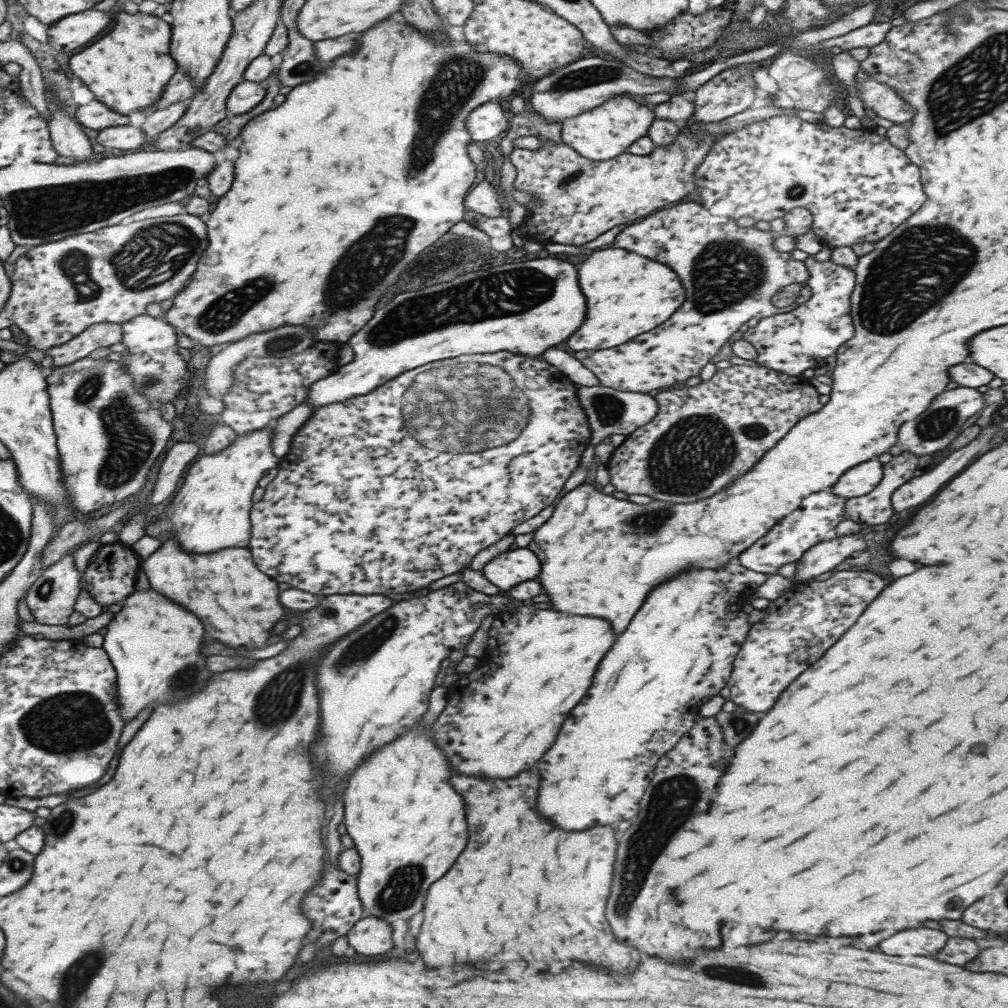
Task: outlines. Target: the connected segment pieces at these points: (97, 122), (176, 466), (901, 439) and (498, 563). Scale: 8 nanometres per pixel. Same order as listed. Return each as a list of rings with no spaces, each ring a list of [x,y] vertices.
[[[91,100],[89,104],[83,104],[75,110],[75,120],[83,126],[83,128],[91,128],[91,130],[107,130],[109,126],[121,126],[127,124],[125,116],[119,116],[115,112],[111,112],[109,108],[105,108],[103,104],[99,104],[97,100]]]
[[[179,442],[179,444],[171,446],[171,450],[165,454],[161,468],[159,468],[159,474],[157,474],[155,490],[151,494],[153,504],[163,502],[175,490],[183,468],[189,466],[191,458],[195,458],[197,452],[199,452],[199,446],[191,444],[191,442]]]
[[[955,388],[955,390],[947,390],[947,392],[939,394],[937,398],[933,398],[929,410],[925,410],[923,414],[919,414],[913,420],[901,424],[899,434],[897,434],[899,448],[903,452],[909,452],[909,454],[925,458],[925,460],[935,458],[939,452],[943,452],[959,436],[959,430],[967,418],[971,418],[987,408],[983,396],[985,394],[977,392],[977,388]]]
[[[529,548],[501,552],[481,568],[481,574],[499,590],[511,590],[515,584],[535,578],[537,572],[539,562]]]

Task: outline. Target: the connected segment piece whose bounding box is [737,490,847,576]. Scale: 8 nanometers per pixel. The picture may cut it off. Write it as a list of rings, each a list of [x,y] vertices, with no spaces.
[[[829,490],[825,492],[817,492],[817,494],[809,494],[807,498],[801,500],[801,504],[787,514],[785,518],[781,518],[781,522],[777,522],[765,536],[761,536],[753,546],[749,546],[749,550],[745,550],[743,554],[737,556],[739,564],[745,566],[747,570],[765,574],[765,576],[773,576],[777,574],[777,570],[783,564],[795,564],[799,562],[799,558],[815,544],[819,544],[821,540],[831,540],[835,538],[835,528],[843,518],[845,512],[845,502],[847,498],[841,498]]]

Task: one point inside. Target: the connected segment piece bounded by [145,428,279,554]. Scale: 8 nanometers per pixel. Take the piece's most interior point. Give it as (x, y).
(213, 514)

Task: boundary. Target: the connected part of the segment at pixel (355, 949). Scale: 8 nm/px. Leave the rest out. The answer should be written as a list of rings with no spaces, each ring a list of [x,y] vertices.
[[[375,916],[359,920],[347,934],[349,954],[361,954],[365,958],[377,958],[393,950],[393,930],[389,922]]]

